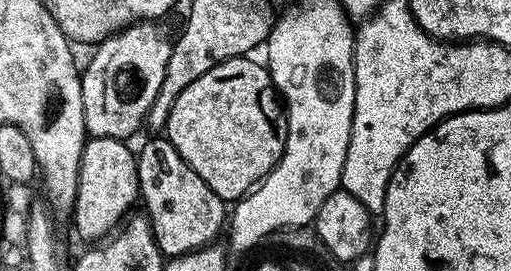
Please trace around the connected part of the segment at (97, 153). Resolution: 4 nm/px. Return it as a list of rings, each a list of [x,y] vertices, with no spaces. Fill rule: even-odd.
[[[91,136],[83,147],[73,221],[76,230],[85,239],[91,240],[87,242],[102,241],[108,234],[114,233],[140,199],[137,156],[133,148],[131,152],[129,145],[113,138]]]

